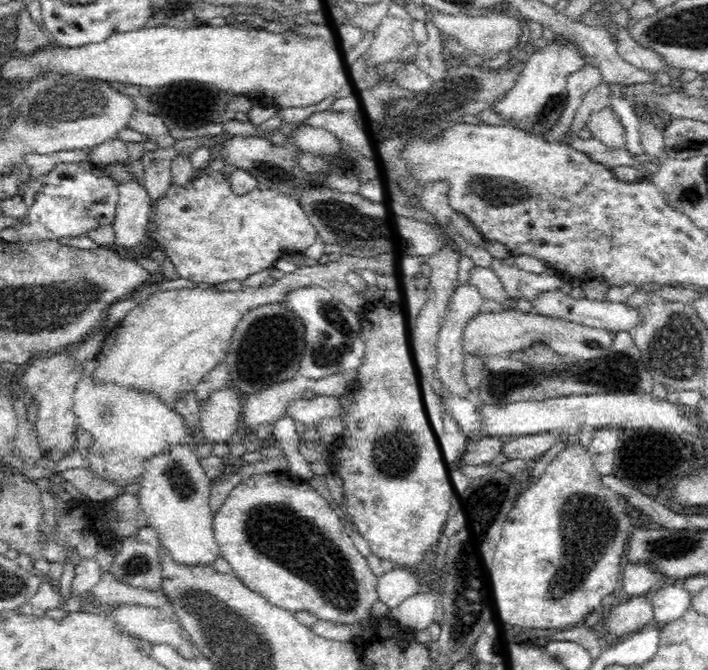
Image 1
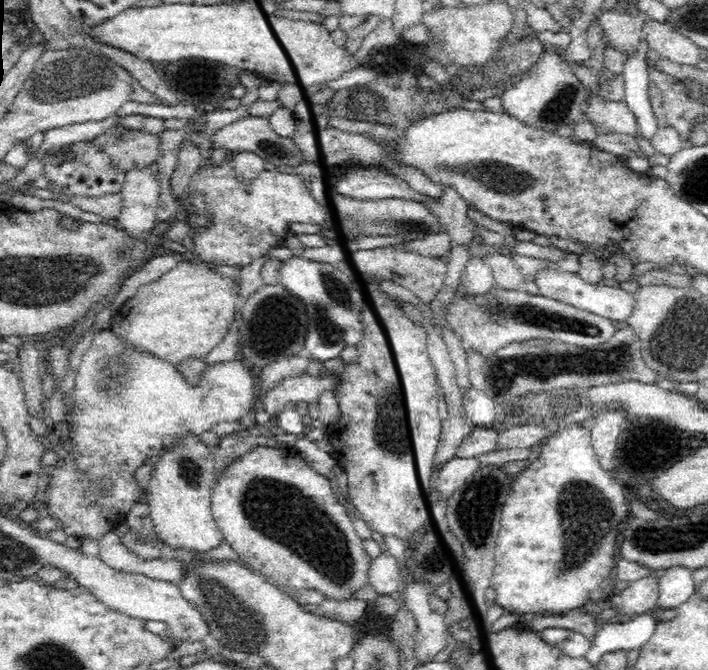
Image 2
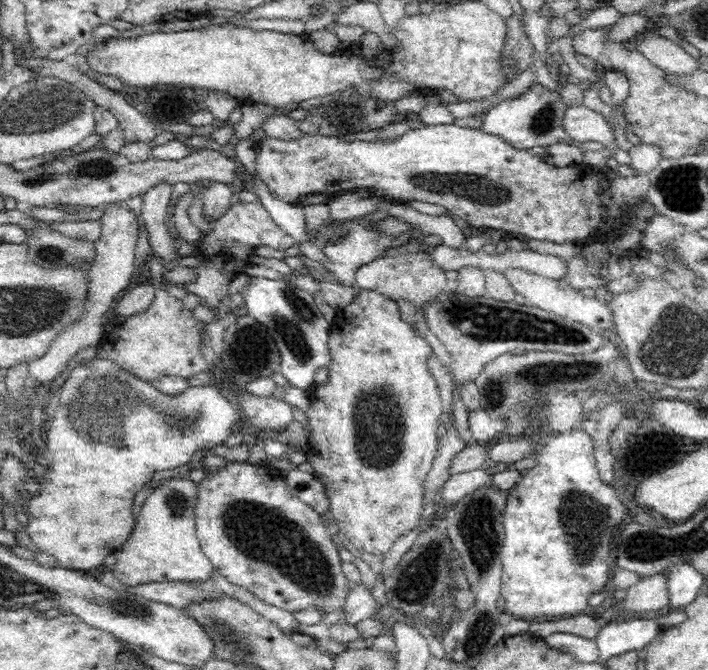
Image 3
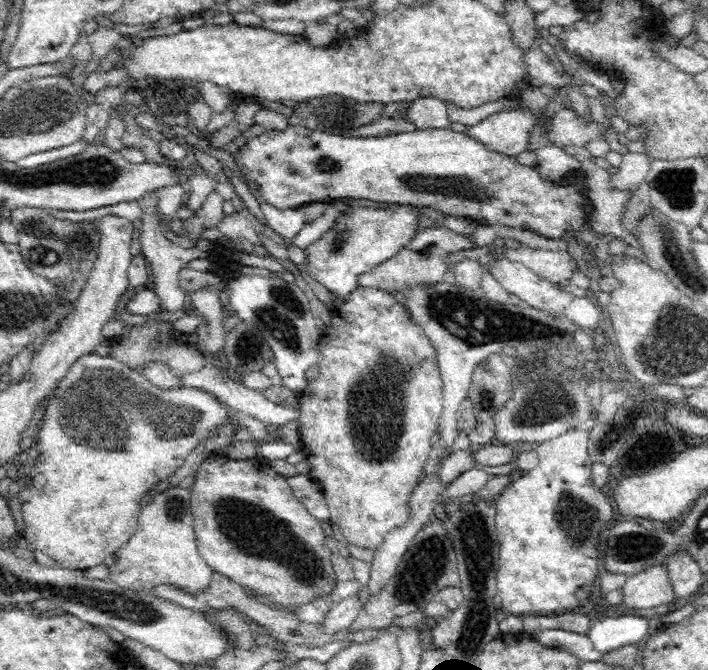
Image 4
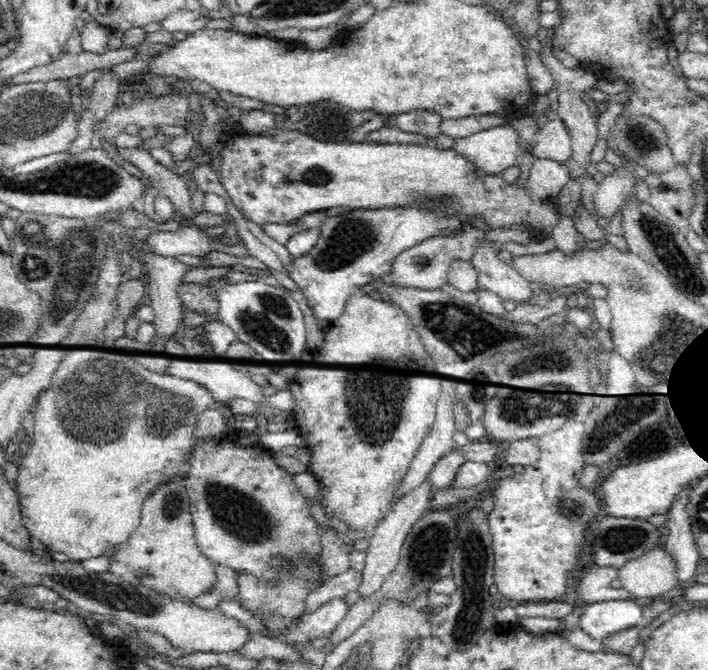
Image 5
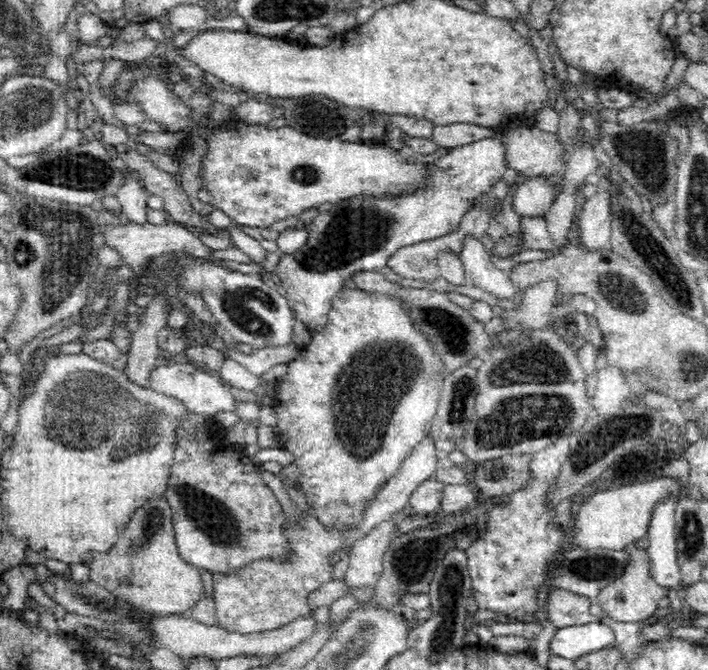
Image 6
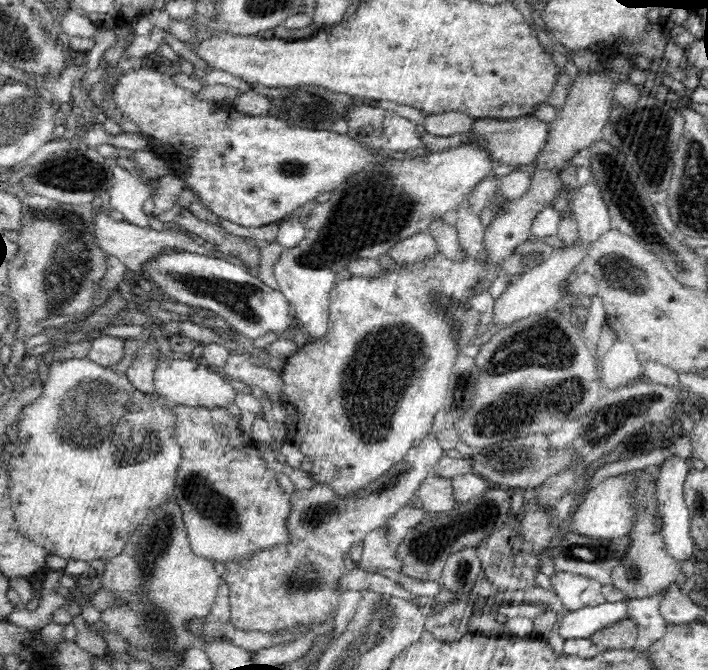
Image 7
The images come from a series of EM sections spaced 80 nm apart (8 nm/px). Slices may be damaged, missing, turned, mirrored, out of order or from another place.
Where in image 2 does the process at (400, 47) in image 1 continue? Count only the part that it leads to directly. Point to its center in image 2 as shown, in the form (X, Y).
(408, 10)

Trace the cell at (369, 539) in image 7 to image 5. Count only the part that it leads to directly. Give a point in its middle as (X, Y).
(382, 557)

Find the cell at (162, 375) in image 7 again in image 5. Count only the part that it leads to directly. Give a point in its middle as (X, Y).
(206, 369)

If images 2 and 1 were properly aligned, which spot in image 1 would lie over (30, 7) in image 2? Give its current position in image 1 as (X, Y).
(11, 36)

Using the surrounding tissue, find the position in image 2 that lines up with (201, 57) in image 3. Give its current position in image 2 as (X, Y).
(229, 31)

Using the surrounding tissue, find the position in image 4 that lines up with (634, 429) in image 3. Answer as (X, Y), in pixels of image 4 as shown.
(634, 429)

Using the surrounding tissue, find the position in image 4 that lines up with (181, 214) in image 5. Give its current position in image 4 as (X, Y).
(182, 206)

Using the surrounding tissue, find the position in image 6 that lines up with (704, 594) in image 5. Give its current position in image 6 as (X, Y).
(685, 625)

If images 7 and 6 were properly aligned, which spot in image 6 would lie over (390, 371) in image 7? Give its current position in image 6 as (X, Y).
(381, 381)

